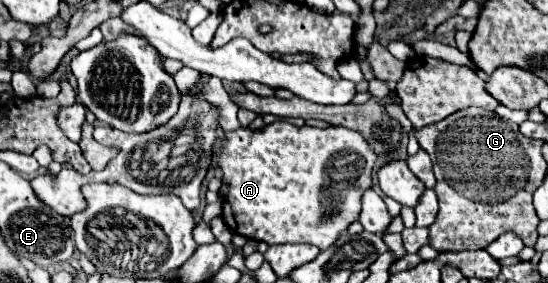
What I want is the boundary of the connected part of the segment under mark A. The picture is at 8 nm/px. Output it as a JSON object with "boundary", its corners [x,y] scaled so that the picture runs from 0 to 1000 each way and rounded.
{"boundary":[[[504,424],[504,431],[489,438],[489,445],[482,445],[478,459],[434,452],[427,466],[412,466],[401,530],[405,530],[405,551],[398,551],[398,587],[405,594],[405,643],[416,657],[416,686],[412,686],[405,728],[405,777],[412,784],[412,799],[427,827],[442,827],[442,834],[449,834],[456,848],[467,848],[467,855],[485,855],[485,862],[522,862],[522,855],[551,862],[551,855],[558,855],[558,862],[580,869],[584,883],[595,883],[599,869],[606,869],[617,848],[617,834],[624,820],[635,813],[635,799],[646,777],[653,777],[661,686],[672,664],[679,664],[679,594],[686,580],[686,558],[682,558],[682,544],[675,544],[675,516],[668,516],[668,495],[653,466],[631,459],[624,445],[599,445],[599,452],[551,445],[551,452],[544,452],[544,445],[533,445],[522,424]]]}

